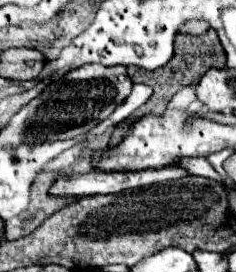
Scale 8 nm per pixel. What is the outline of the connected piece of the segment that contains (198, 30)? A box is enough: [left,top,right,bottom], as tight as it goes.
[179,20,209,36]

